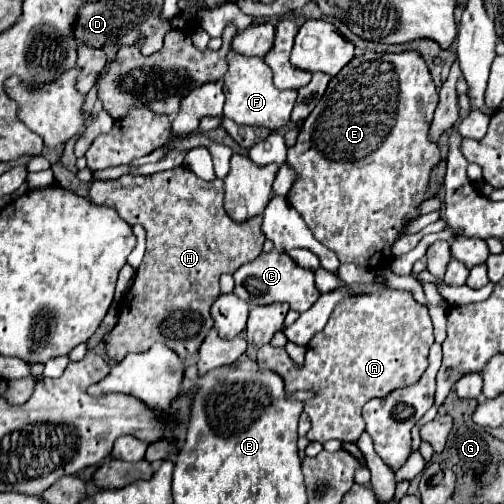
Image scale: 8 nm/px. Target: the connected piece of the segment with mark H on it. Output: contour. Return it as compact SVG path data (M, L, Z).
M175 167L153 175L127 173L113 181L95 181L89 189L91 203L113 207L123 221L129 225L143 225L147 231L147 249L141 267L137 269L135 281L127 291L119 307L119 321L105 341L105 353L111 361L119 363L127 353L149 351L153 343L163 343L173 347L173 351L183 359L191 359L201 347L207 333L213 329L213 319L209 315L211 303L219 297L219 277L223 273L233 273L241 265L257 259L265 237L261 233L261 217L253 217L247 223L235 223L223 209L223 181L215 179L211 183L199 179L185 167Z

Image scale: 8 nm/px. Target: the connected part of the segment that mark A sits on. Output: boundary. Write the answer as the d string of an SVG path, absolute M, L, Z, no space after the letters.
M373 289L371 293L361 293L357 299L343 299L329 317L329 323L319 331L307 345L303 367L295 367L285 353L285 349L275 349L265 345L257 353L257 363L261 369L277 371L285 379L287 391L315 391L315 397L305 403L305 413L311 420L311 428L307 433L309 441L325 443L329 439L337 439L343 443L355 443L365 431L365 421L361 417L361 407L369 399L383 399L391 391L403 385L413 385L423 375L427 367L427 353L433 345L433 323L429 317L429 309L419 305L411 293L395 291L395 289Z

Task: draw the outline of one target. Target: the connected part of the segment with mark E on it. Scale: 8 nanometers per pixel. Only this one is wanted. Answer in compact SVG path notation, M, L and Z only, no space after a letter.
M369 51L363 57L355 57L331 79L325 95L303 121L297 143L287 153L287 163L297 171L297 181L287 201L303 217L313 237L335 251L339 261L357 263L367 269L389 265L393 261L393 243L419 217L417 207L433 197L429 195L429 183L433 167L441 157L437 143L429 141L427 133L435 107L437 89L419 53L381 55Z

